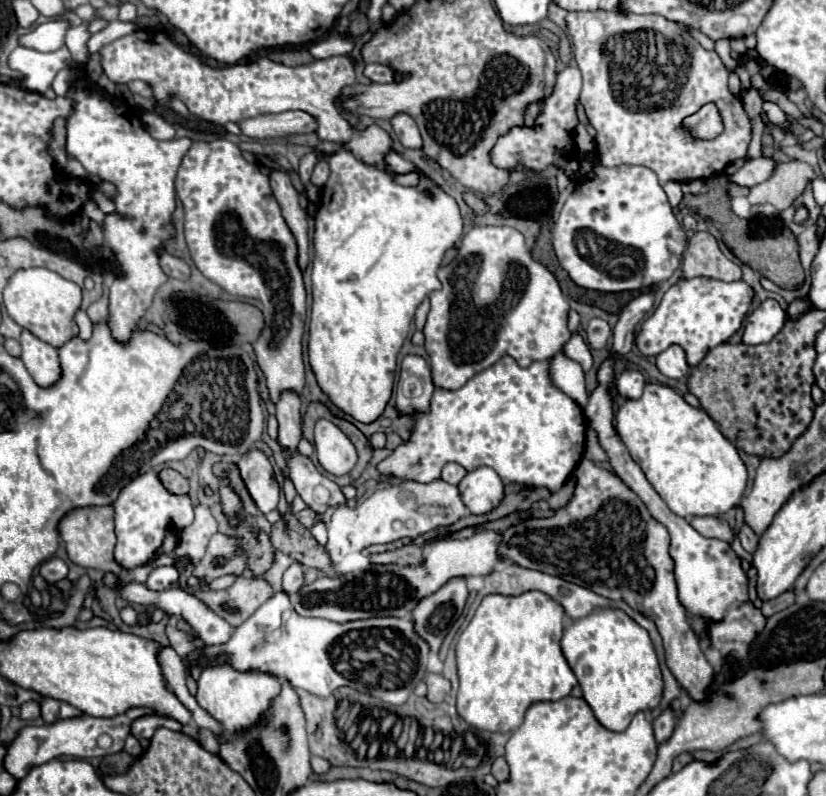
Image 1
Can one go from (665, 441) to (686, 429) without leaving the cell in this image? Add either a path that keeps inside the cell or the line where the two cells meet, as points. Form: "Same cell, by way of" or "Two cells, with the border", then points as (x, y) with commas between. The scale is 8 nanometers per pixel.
Same cell, by way of (675, 433)

